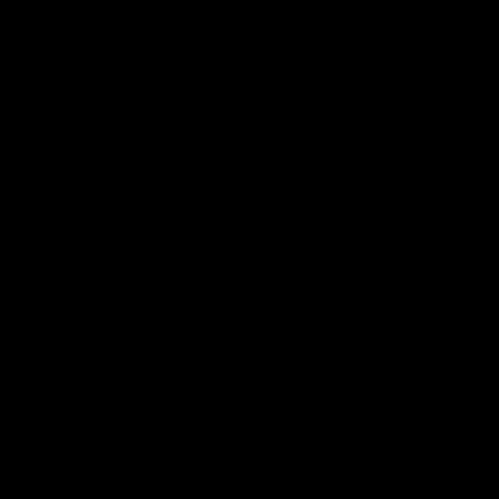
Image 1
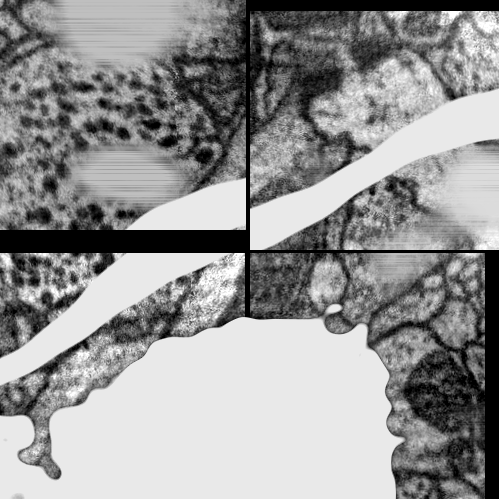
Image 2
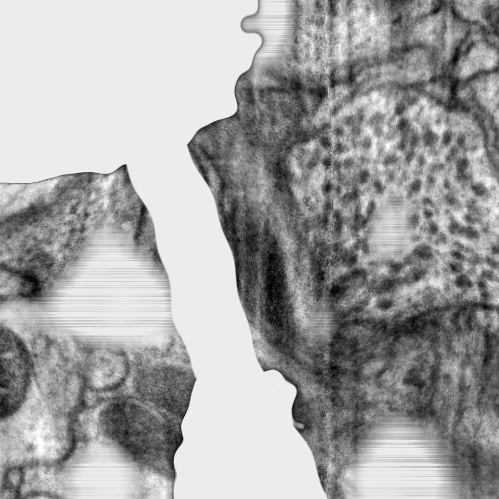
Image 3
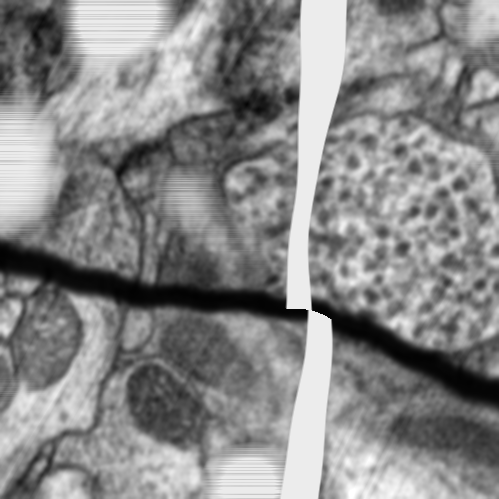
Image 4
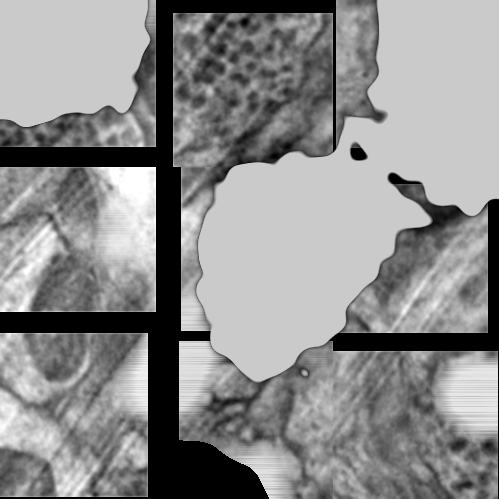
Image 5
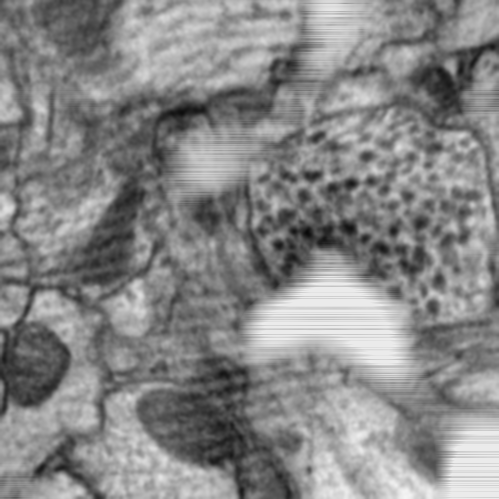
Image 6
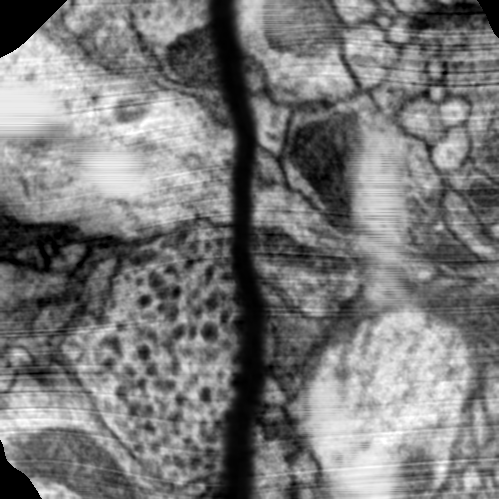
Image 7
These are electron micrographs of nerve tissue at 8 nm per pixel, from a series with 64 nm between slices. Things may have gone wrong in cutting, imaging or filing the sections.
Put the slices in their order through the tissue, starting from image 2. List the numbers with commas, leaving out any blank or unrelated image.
2, 3, 4, 5, 6, 7

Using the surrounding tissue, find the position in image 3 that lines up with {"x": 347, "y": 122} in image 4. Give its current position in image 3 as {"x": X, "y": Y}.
{"x": 356, "y": 101}

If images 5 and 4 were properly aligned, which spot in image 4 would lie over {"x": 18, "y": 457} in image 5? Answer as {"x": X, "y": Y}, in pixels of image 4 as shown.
{"x": 67, "y": 358}

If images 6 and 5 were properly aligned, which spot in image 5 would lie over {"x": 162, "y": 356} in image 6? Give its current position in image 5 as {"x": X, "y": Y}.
{"x": 103, "y": 395}

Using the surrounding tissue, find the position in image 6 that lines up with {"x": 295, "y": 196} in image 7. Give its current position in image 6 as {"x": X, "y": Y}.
{"x": 155, "y": 236}

